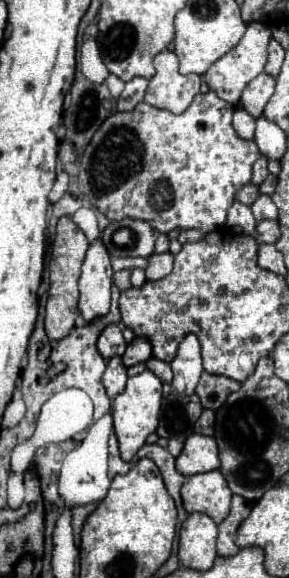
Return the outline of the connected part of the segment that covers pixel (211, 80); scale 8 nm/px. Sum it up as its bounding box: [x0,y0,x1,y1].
[203,23,271,105]

